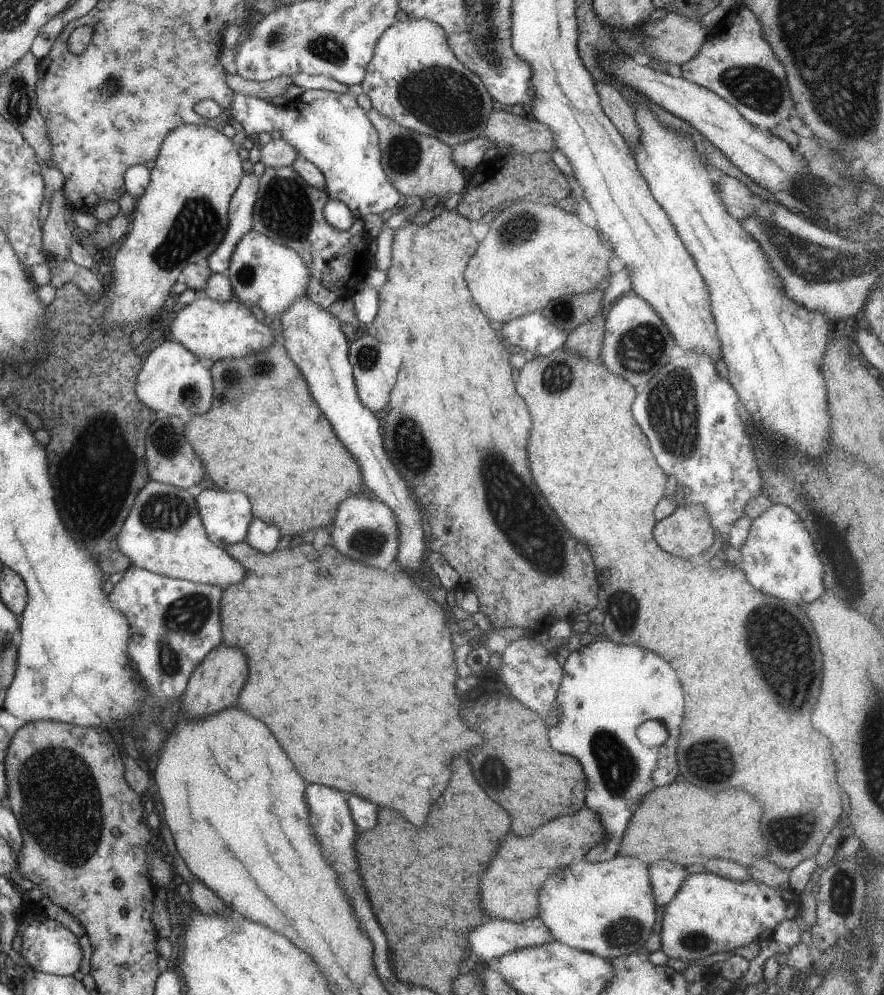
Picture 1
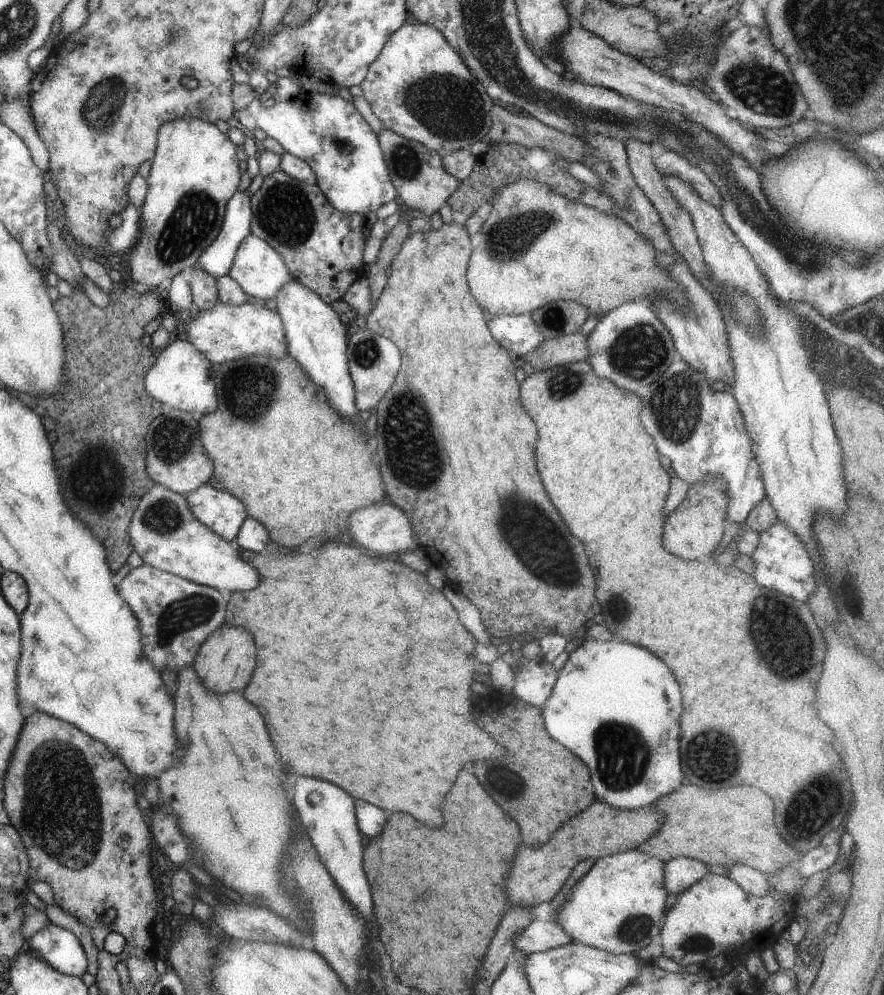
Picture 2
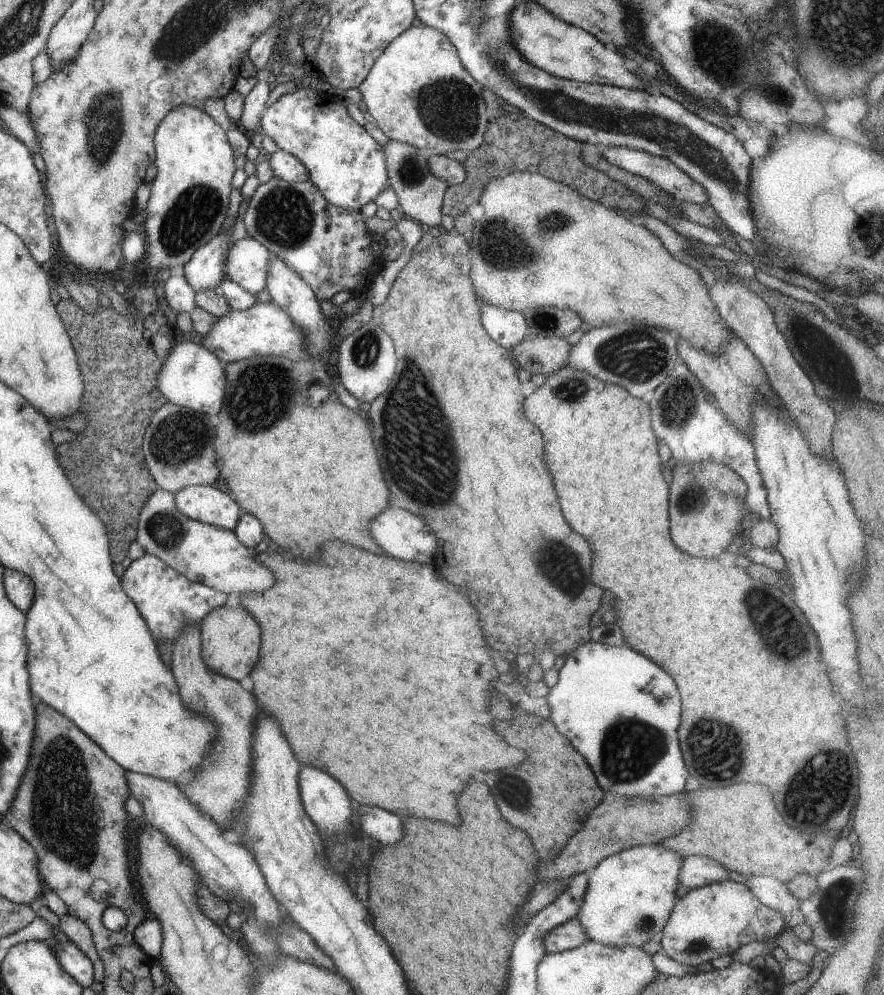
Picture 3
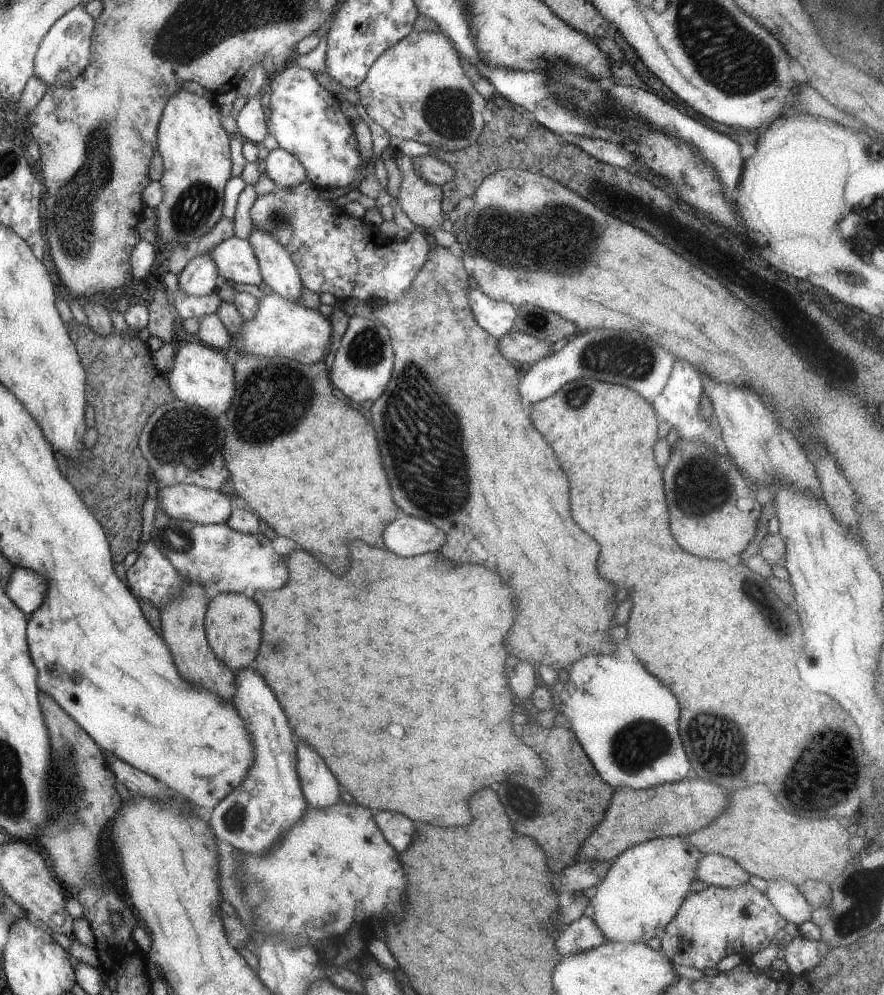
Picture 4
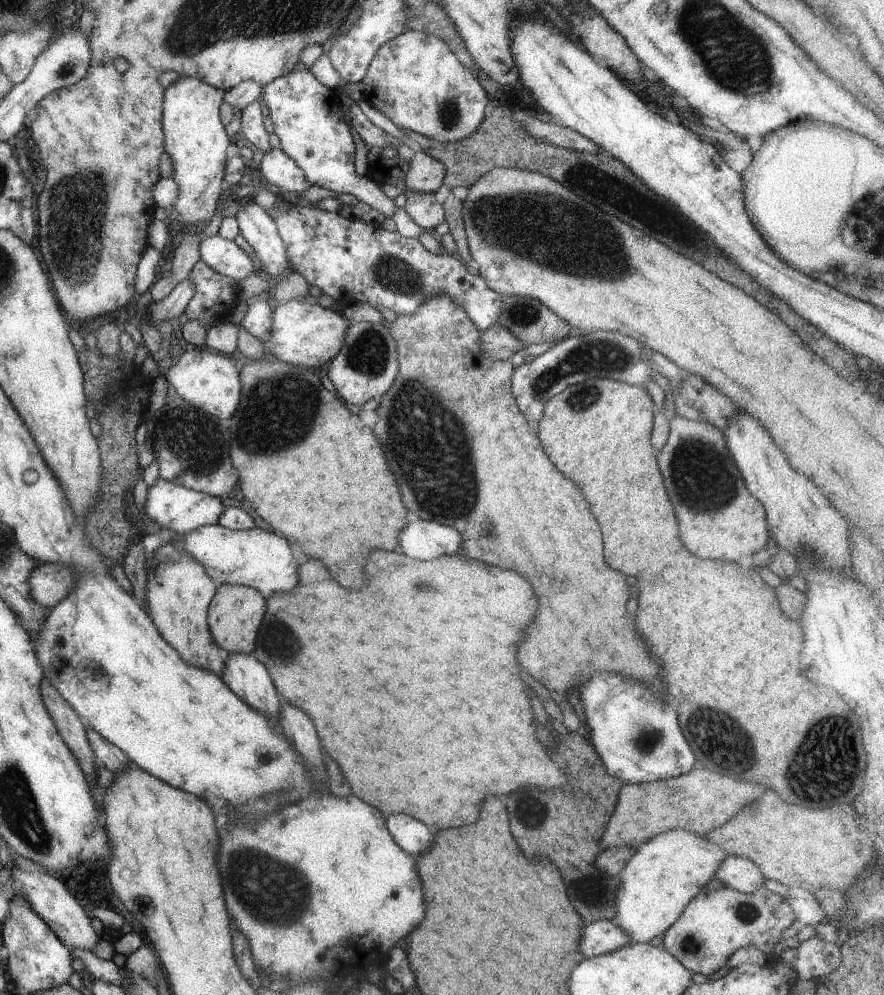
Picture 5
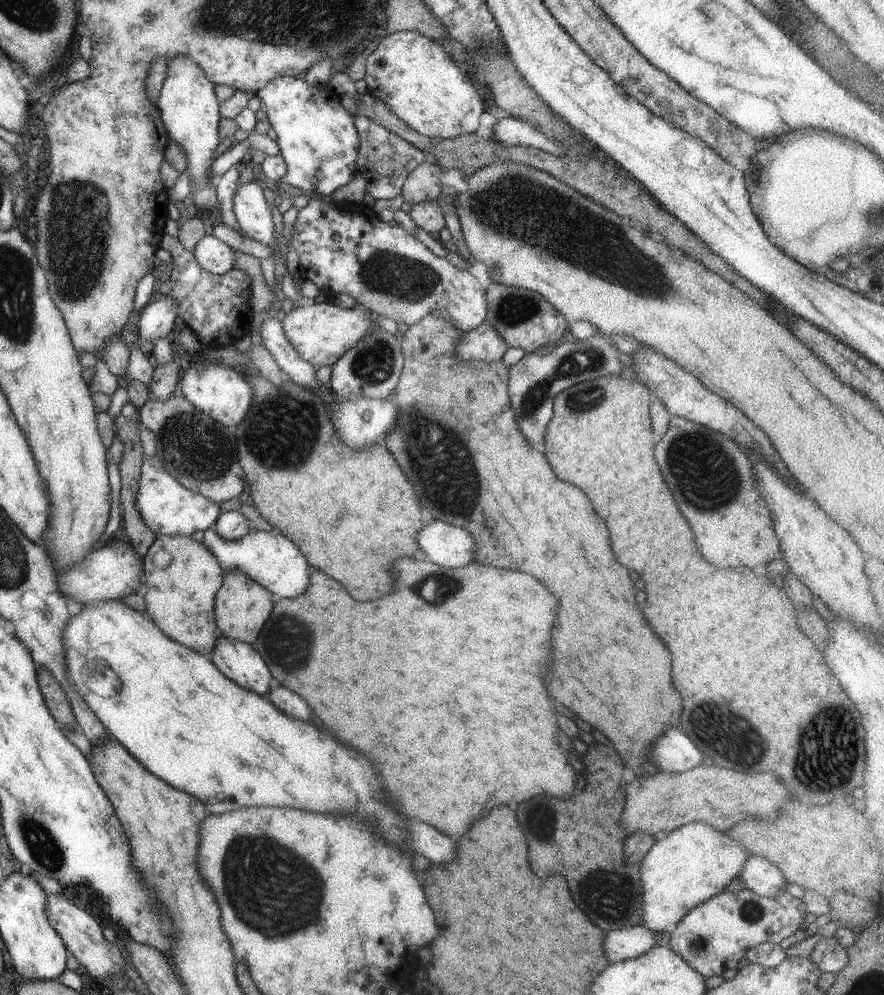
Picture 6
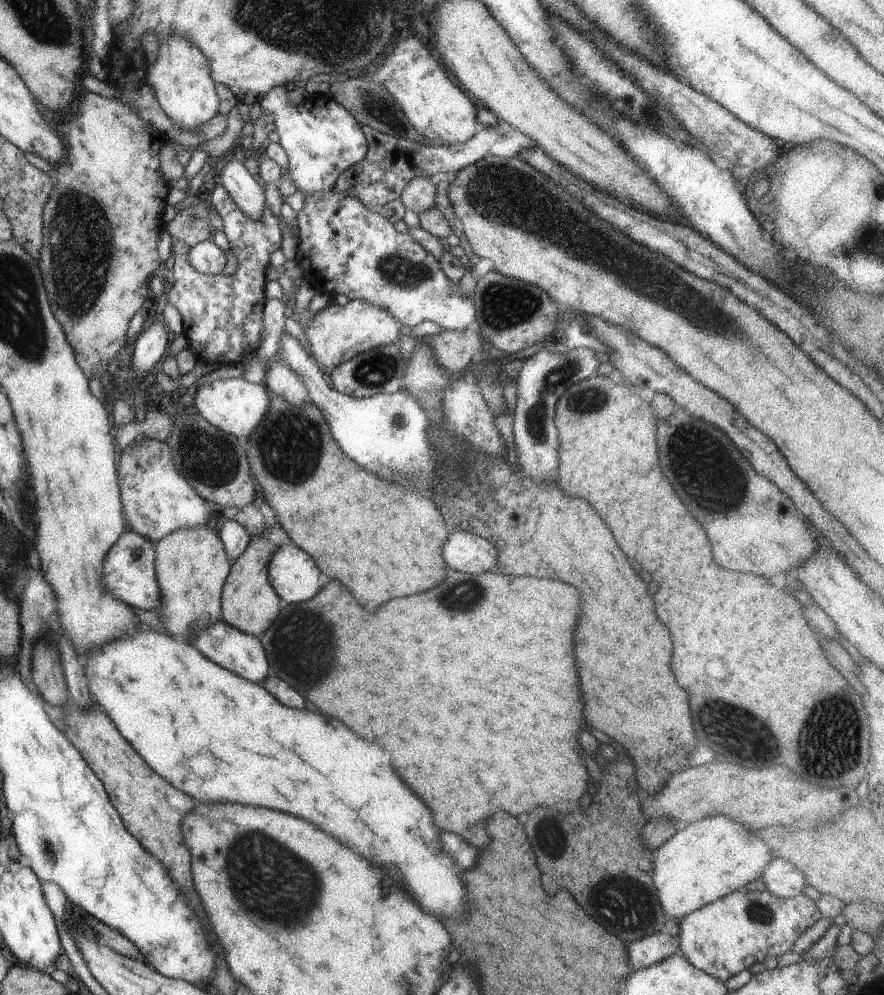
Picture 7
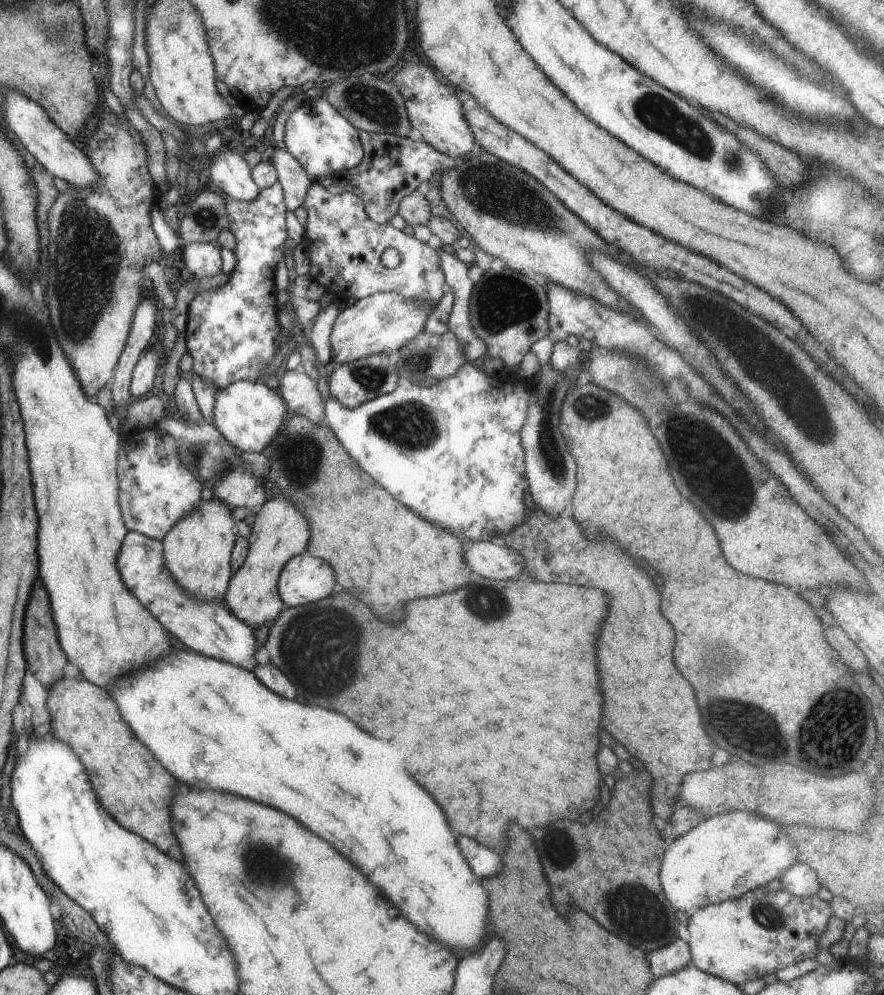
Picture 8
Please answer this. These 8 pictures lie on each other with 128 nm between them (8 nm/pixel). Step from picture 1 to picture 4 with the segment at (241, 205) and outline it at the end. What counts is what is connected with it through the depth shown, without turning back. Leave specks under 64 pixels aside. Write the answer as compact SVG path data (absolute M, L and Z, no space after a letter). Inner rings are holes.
M210 252L191 258L179 275L179 288L189 296L206 296L216 292L221 277Z

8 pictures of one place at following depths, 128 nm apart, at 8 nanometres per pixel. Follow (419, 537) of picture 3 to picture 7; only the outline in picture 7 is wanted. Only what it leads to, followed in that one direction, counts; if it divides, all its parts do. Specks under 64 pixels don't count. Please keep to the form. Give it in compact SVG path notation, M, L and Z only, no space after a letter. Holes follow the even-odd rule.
M451 529L442 546L442 557L450 569L465 573L482 574L496 571L500 552L485 538Z

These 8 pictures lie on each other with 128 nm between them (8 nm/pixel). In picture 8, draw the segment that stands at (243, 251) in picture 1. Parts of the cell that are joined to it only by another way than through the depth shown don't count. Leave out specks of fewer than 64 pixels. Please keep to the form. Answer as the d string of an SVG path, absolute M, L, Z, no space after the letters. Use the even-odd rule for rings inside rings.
M190 243L184 245L185 273L190 278L214 277L222 273L223 259L218 243Z

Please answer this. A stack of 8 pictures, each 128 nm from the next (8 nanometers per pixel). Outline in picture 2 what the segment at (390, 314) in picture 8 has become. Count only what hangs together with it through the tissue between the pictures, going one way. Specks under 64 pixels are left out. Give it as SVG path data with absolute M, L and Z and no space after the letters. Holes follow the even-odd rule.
M224 302L214 308L201 310L198 316L190 319L186 325L186 339L192 343L213 365L245 356L267 356L279 359L288 354L288 344L282 328L282 318L277 311L269 309L265 304L231 305Z

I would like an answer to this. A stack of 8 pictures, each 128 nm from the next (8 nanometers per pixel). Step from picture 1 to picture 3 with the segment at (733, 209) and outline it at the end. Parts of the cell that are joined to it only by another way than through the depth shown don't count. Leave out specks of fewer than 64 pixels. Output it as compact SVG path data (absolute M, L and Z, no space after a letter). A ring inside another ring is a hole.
M608 146L602 156L612 166L624 169L634 176L646 178L678 200L700 204L709 202L708 192L704 192L704 186L694 182L668 158L622 146Z

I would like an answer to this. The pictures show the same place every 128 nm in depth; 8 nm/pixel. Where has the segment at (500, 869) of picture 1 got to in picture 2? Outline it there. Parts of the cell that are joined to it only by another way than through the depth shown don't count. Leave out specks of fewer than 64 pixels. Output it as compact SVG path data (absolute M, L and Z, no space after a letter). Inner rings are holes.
M604 800L594 801L572 820L564 822L564 826L560 826L542 848L518 848L510 874L504 880L504 892L510 906L534 908L542 902L550 903L576 865L593 863L606 855L637 849L658 832L662 822L662 814L653 805L636 810L620 810L608 806Z

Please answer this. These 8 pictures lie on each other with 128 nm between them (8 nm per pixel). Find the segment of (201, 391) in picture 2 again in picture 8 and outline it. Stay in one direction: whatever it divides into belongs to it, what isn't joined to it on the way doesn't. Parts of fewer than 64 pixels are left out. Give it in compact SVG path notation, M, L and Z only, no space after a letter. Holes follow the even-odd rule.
M235 381L226 387L219 388L216 392L216 402L212 410L214 426L220 432L220 435L240 451L247 452L250 457L261 456L267 445L275 439L280 431L282 424L286 420L288 412L285 408L284 400L279 396L276 389L268 387L264 382L259 381Z

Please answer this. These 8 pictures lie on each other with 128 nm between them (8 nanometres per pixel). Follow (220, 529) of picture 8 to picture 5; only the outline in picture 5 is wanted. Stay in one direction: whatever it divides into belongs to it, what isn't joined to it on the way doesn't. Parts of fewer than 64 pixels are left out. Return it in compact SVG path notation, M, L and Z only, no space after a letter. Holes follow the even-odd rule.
M171 542L160 546L156 556L158 561L146 572L147 602L148 612L159 635L178 652L184 662L222 676L229 655L213 640L207 622L208 610L218 587L200 564L176 549Z

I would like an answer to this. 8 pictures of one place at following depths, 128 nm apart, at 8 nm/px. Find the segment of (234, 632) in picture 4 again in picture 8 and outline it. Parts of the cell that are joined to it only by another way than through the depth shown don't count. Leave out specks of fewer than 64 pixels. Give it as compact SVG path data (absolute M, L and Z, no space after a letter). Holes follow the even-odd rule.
M272 498L258 508L249 541L248 555L242 567L233 572L225 592L224 602L238 620L252 628L266 626L284 609L279 598L278 580L284 564L295 555L306 552L308 543L308 526L295 505L286 498Z

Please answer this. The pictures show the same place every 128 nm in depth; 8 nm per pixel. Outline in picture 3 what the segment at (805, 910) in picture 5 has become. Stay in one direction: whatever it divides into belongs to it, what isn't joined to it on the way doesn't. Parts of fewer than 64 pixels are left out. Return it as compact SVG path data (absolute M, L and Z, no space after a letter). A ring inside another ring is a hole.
M747 876L747 887L764 906L780 912L786 921L786 927L795 927L805 922L800 912L800 900L797 899L786 883L774 877Z

